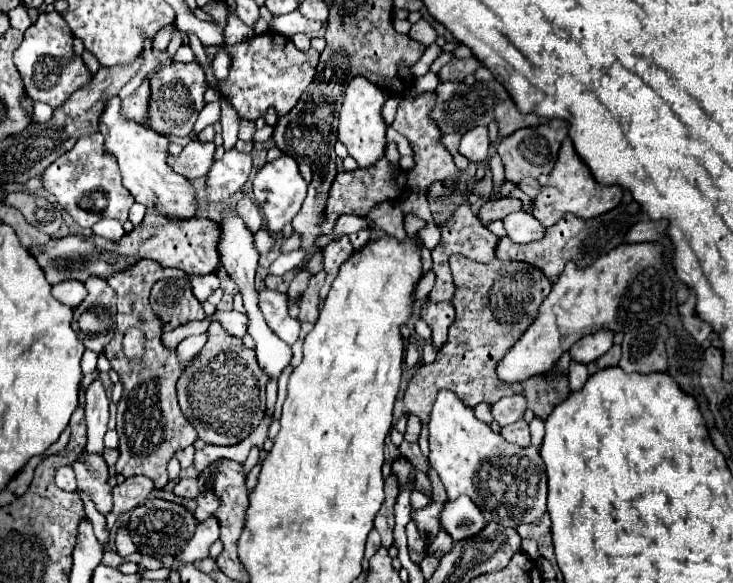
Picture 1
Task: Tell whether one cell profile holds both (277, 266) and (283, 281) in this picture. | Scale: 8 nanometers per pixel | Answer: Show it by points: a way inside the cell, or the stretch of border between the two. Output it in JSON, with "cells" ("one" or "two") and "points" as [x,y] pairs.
{"cells":"two","points":[[269,273],[283,276],[283,274],[287,274],[287,272],[292,272],[293,270],[296,270],[305,261],[305,258],[311,252],[313,252]]}

